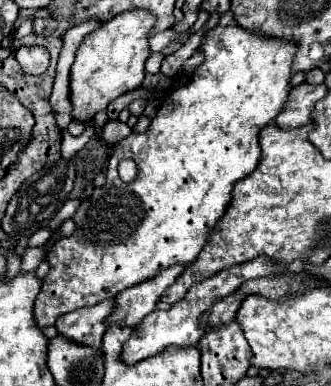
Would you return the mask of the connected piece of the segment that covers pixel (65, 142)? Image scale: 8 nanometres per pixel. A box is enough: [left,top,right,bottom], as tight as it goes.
[61,123,95,160]

